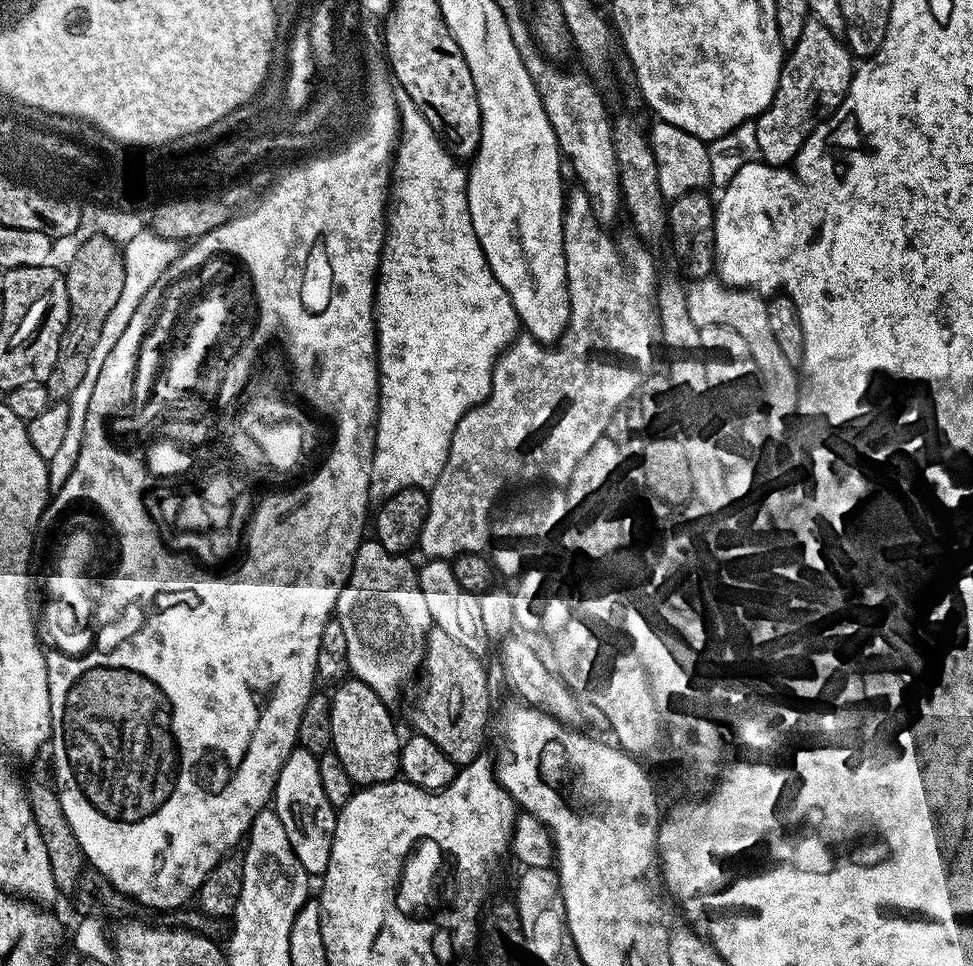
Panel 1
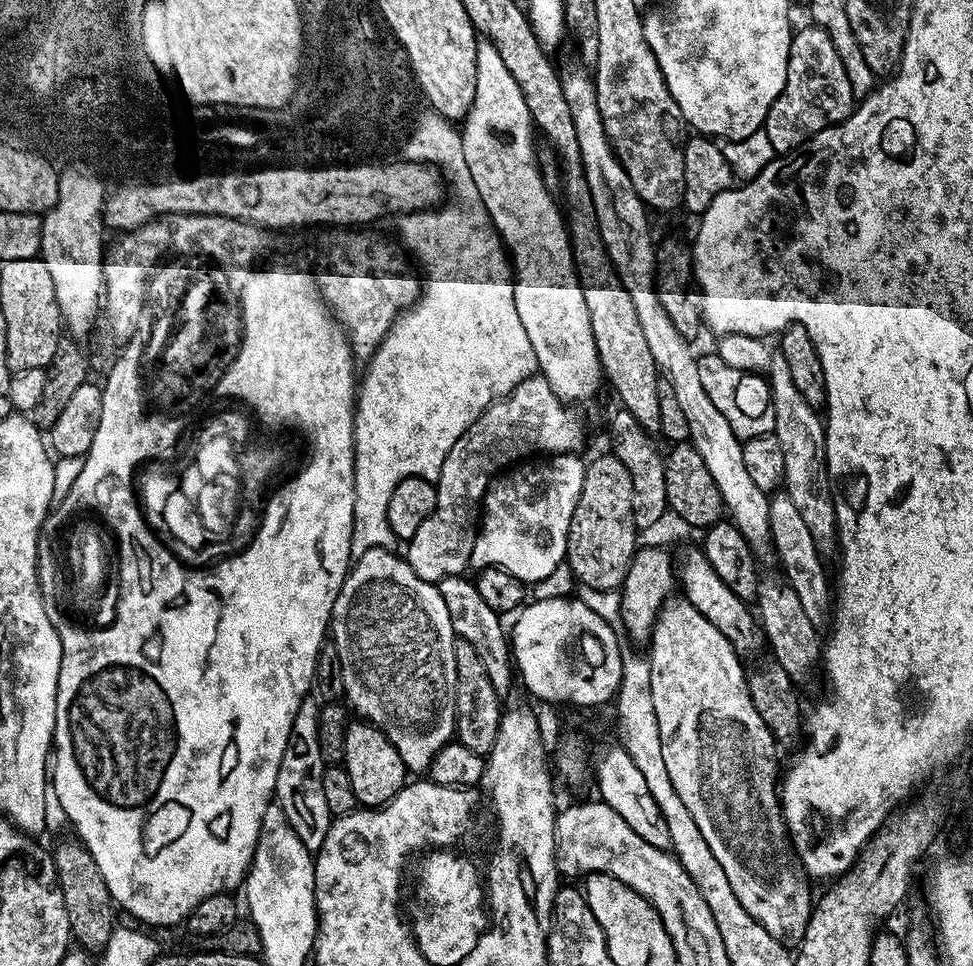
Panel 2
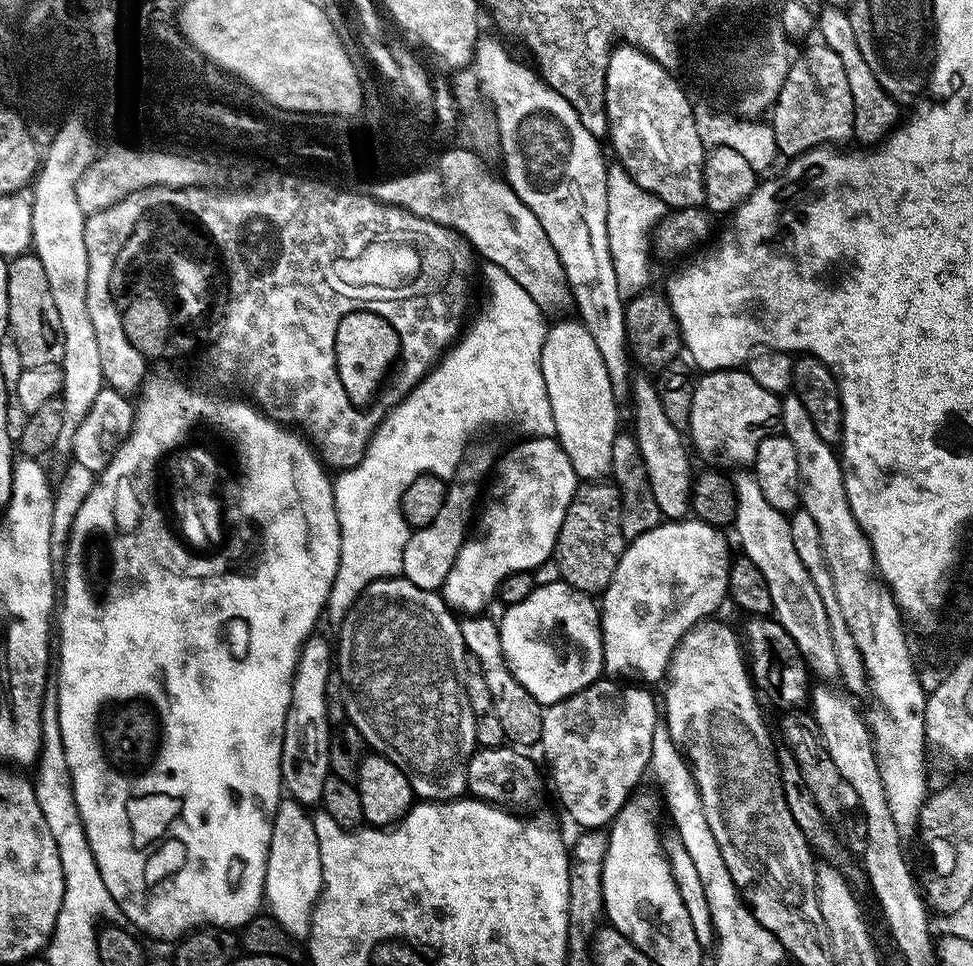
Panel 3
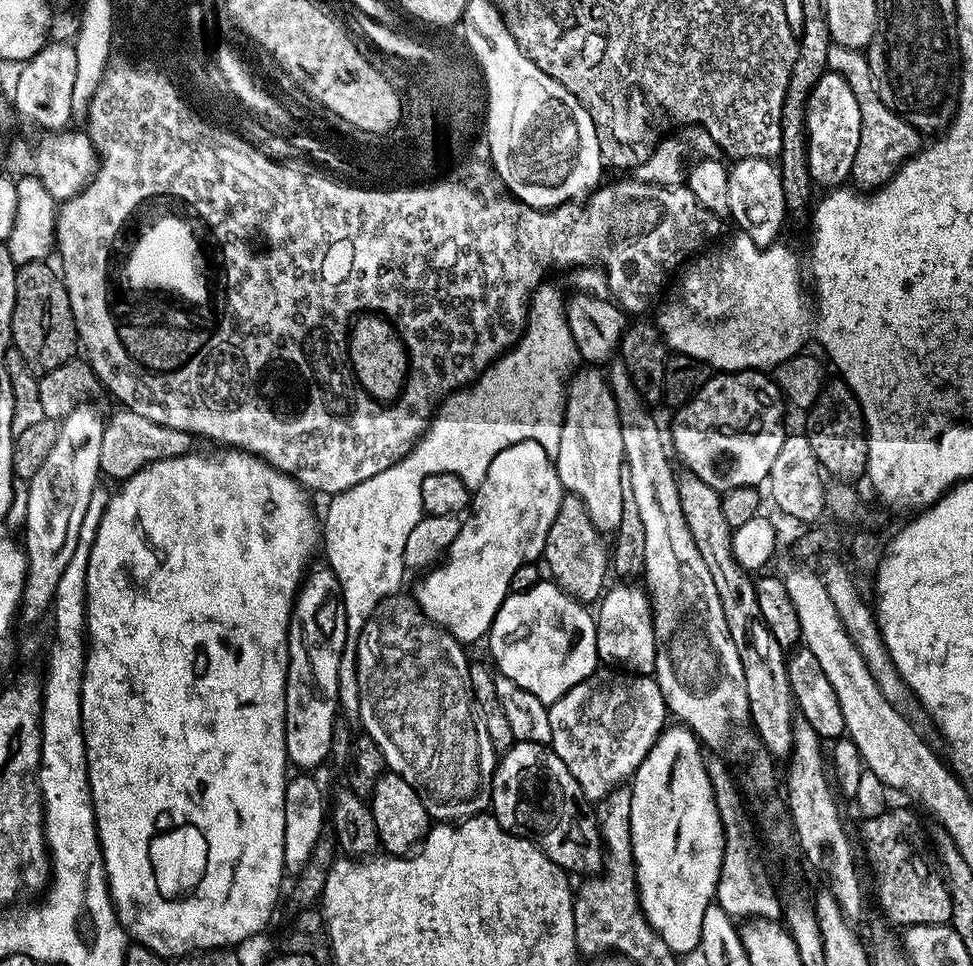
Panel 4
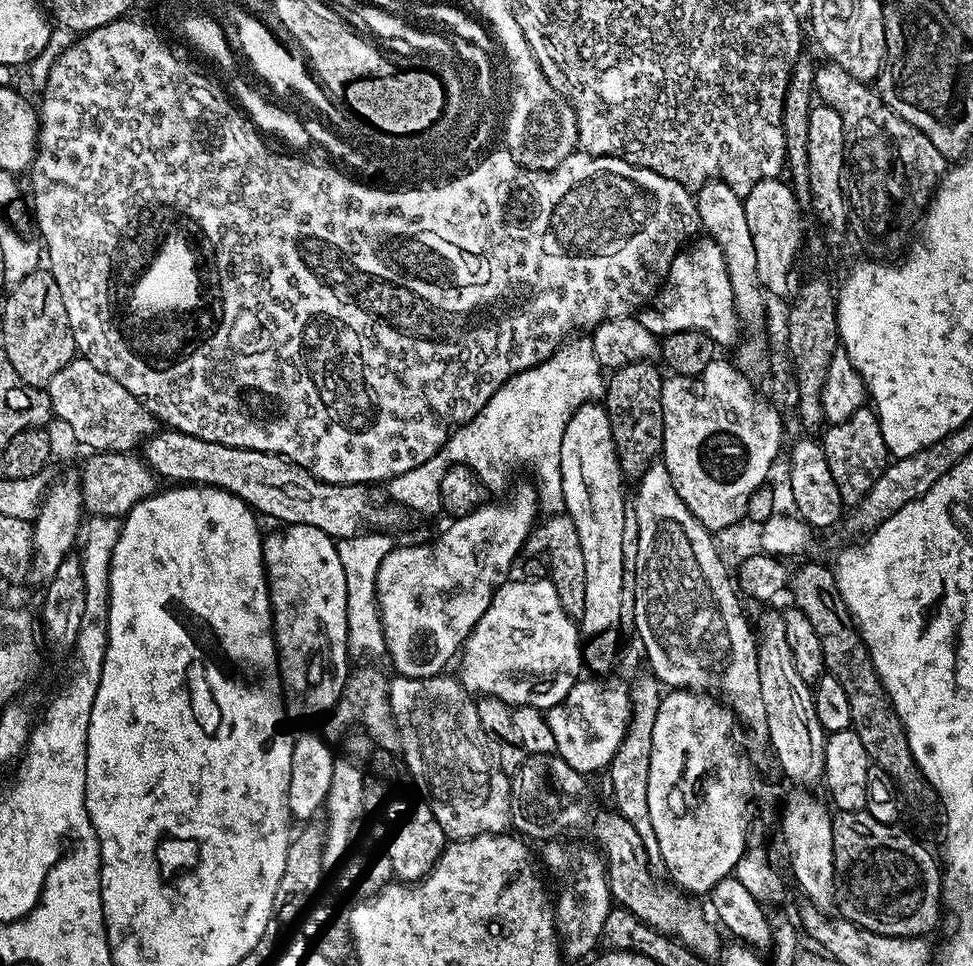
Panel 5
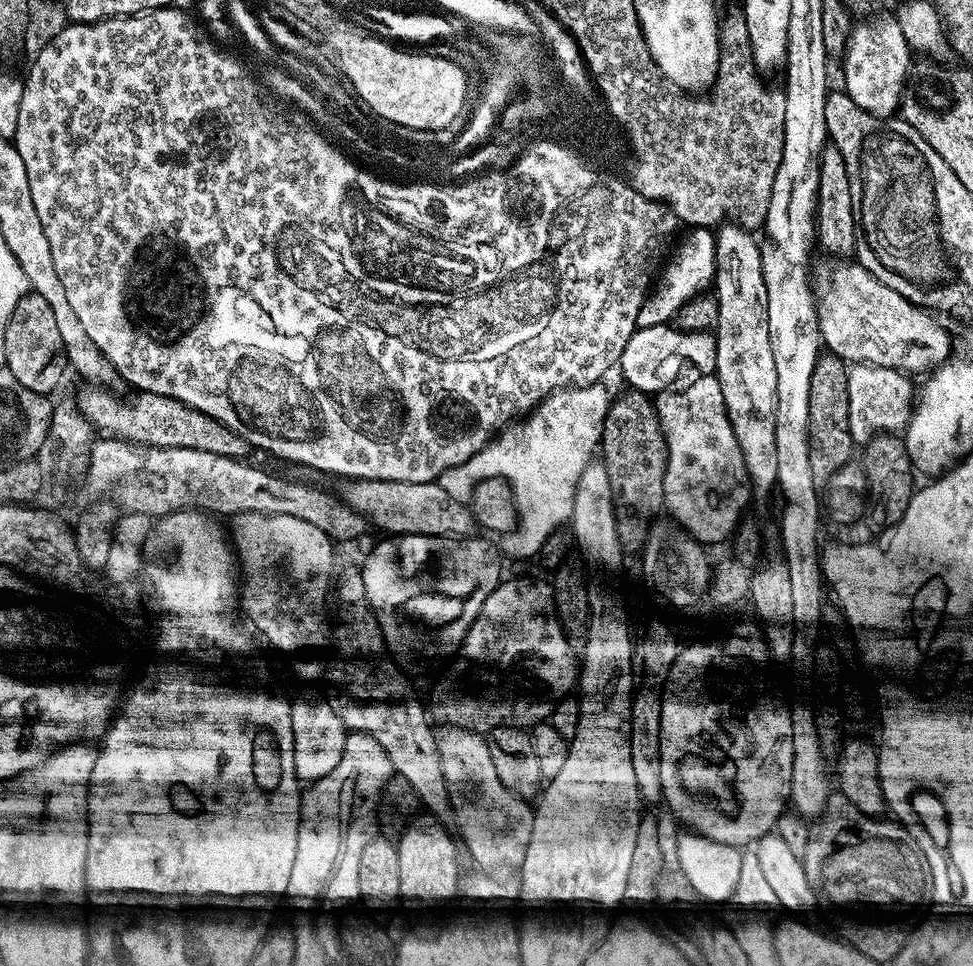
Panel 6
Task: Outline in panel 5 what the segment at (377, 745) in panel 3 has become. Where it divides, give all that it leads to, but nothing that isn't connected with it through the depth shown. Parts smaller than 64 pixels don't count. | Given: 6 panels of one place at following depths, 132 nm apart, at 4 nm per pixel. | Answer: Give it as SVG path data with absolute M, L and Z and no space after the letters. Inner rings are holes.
M399 674L391 677L388 701L392 721L396 724L398 752L403 767L404 764L408 767L420 791L417 793L432 805L434 818L452 840L468 840L471 836L481 836L487 832L507 833L512 828L512 781L509 773L501 770L494 759L489 738L482 730L482 722L478 722L476 700L455 675L448 675L423 676L421 680Z

